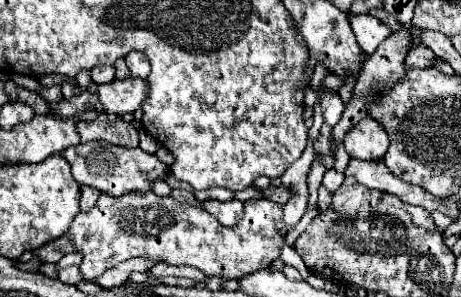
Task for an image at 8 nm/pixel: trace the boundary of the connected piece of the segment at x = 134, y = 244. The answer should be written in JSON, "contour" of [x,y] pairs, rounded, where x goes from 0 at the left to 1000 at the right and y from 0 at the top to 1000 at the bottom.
{"contour":[[[284,643],[262,663],[245,663],[232,650],[219,650],[206,697],[193,710],[176,710],[150,778],[132,791],[128,805],[115,805],[111,818],[98,818],[93,832],[76,838],[72,852],[98,886],[124,886],[141,852],[171,845],[180,859],[180,879],[171,892],[176,926],[184,946],[206,946],[228,912],[245,906],[254,886],[289,872],[289,865],[315,865],[332,872],[341,886],[362,892],[414,892],[436,906],[449,933],[488,933],[488,939],[518,939],[540,919],[553,919],[562,906],[584,906],[588,886],[610,859],[610,832],[618,798],[597,764],[601,744],[614,744],[614,690],[584,677],[584,670],[544,670],[531,677],[531,724],[510,764],[484,764],[458,717],[449,717],[440,697],[423,697],[410,684],[388,684],[375,663],[345,663],[332,643]]]}

